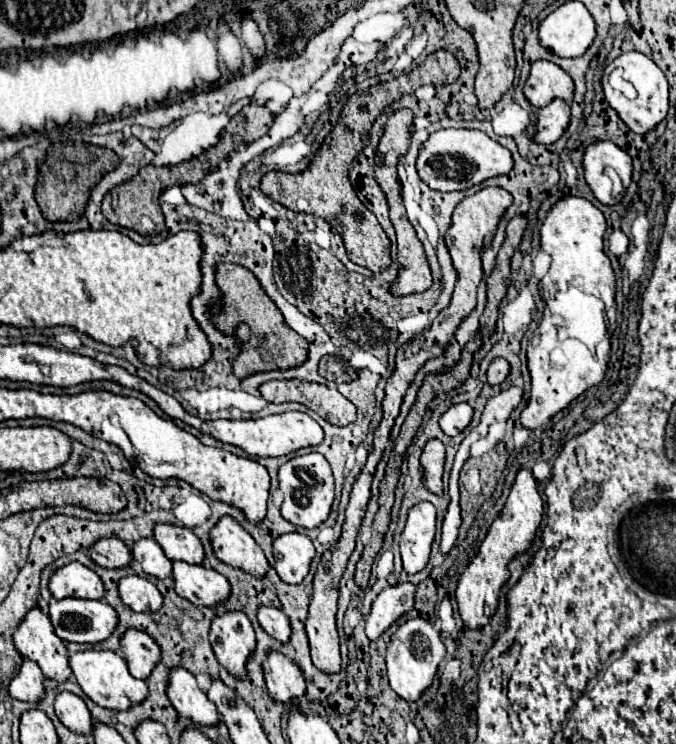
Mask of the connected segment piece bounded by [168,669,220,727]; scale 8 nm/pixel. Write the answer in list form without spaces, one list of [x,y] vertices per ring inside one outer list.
[[[174,669],[170,673],[168,683],[168,697],[174,705],[174,709],[194,721],[196,725],[210,725],[216,727],[220,723],[220,715],[212,701],[208,701],[206,693],[200,691],[194,675],[186,669]]]

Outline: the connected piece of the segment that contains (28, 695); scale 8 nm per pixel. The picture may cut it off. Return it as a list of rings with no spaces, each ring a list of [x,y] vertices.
[[[24,659],[18,675],[12,679],[8,693],[12,699],[18,701],[30,701],[30,703],[38,703],[44,699],[46,689],[44,689],[44,675],[40,671],[40,667],[30,661]]]

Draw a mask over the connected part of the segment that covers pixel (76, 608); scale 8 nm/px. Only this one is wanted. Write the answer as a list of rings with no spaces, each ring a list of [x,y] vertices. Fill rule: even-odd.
[[[54,599],[50,619],[66,643],[100,643],[118,627],[118,613],[106,601],[92,599]]]

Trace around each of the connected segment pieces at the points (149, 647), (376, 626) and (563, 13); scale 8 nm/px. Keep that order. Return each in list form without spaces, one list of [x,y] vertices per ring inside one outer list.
[[[128,629],[122,637],[122,655],[128,663],[128,669],[138,679],[148,679],[156,659],[162,659],[162,651],[150,635],[138,629]]]
[[[400,583],[384,589],[372,603],[372,611],[366,619],[366,635],[370,641],[378,639],[396,619],[414,609],[416,585]]]
[[[566,1],[564,5],[560,5],[554,13],[550,13],[540,23],[538,35],[540,35],[542,47],[550,49],[558,57],[580,57],[586,53],[586,49],[592,45],[592,41],[596,37],[596,23],[594,23],[594,17],[590,15],[590,11],[586,9],[584,3]]]

